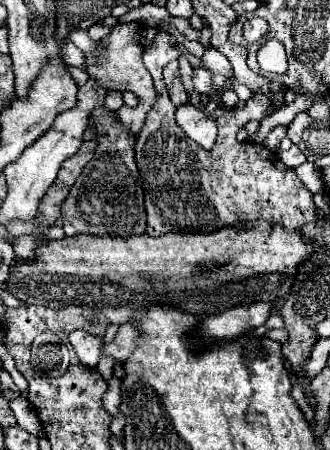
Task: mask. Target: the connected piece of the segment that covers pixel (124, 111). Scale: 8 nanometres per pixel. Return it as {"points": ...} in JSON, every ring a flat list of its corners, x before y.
{"points":[[134,21,134,23,118,23,118,25,114,25,110,35,100,40,97,51,92,55,84,55,86,73,90,75,90,79,96,79,96,83,100,83,107,91,127,90,132,91,138,97,136,107,122,106,116,112,120,123,124,123,124,127,128,127,128,131,132,131,134,135,138,135,142,131,146,113,148,113,148,109,152,109,152,103,156,99,152,77,148,75,148,69,144,67,142,53,144,53,142,27,140,27,140,23]]}

